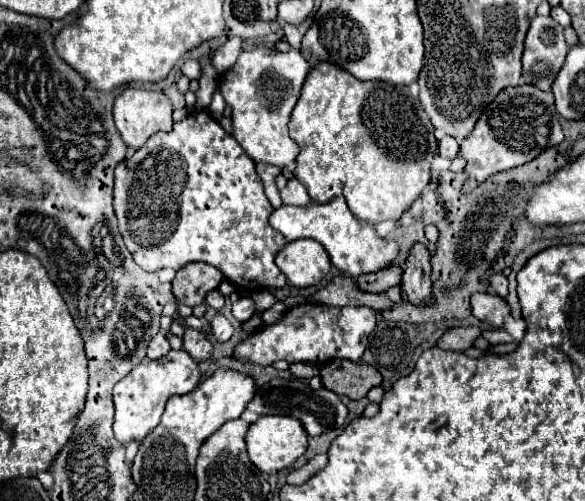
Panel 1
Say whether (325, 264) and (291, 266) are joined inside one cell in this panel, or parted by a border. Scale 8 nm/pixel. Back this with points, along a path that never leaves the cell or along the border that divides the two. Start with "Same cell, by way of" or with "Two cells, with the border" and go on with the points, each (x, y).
Same cell, by way of (311, 253), (293, 267)

